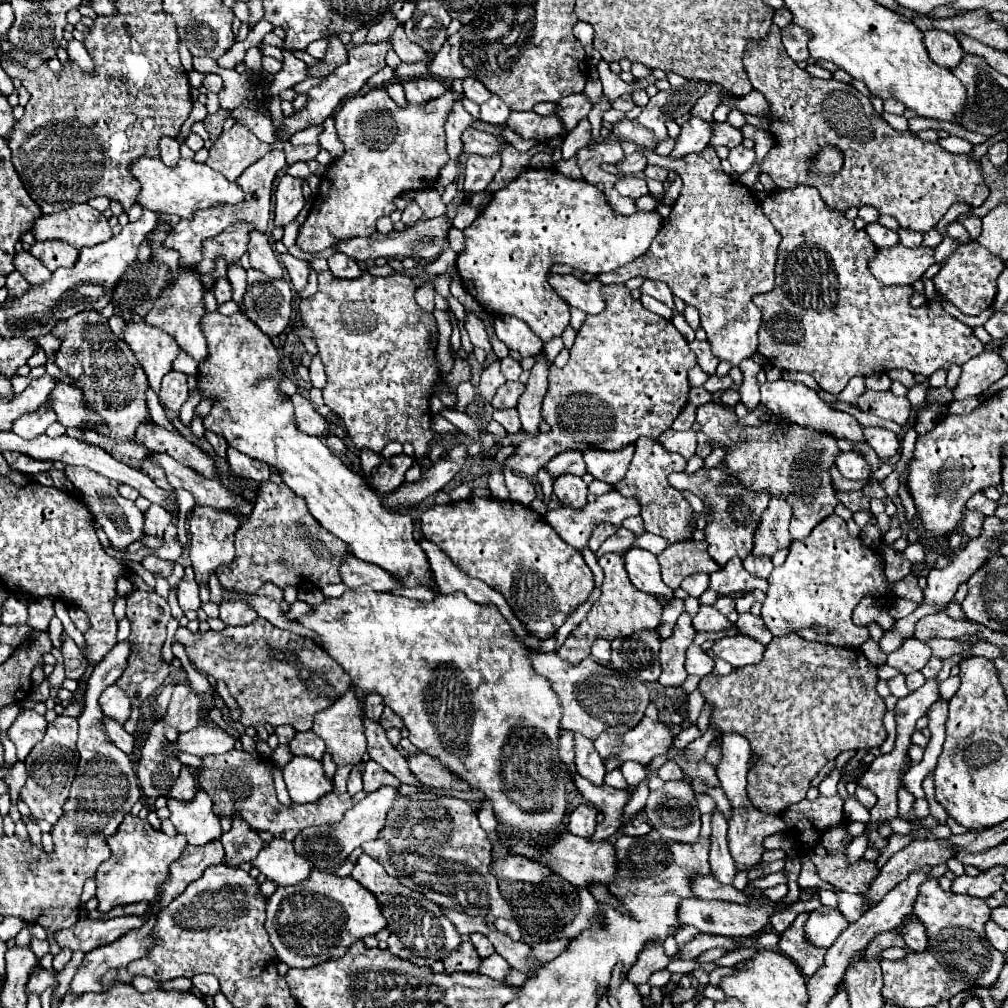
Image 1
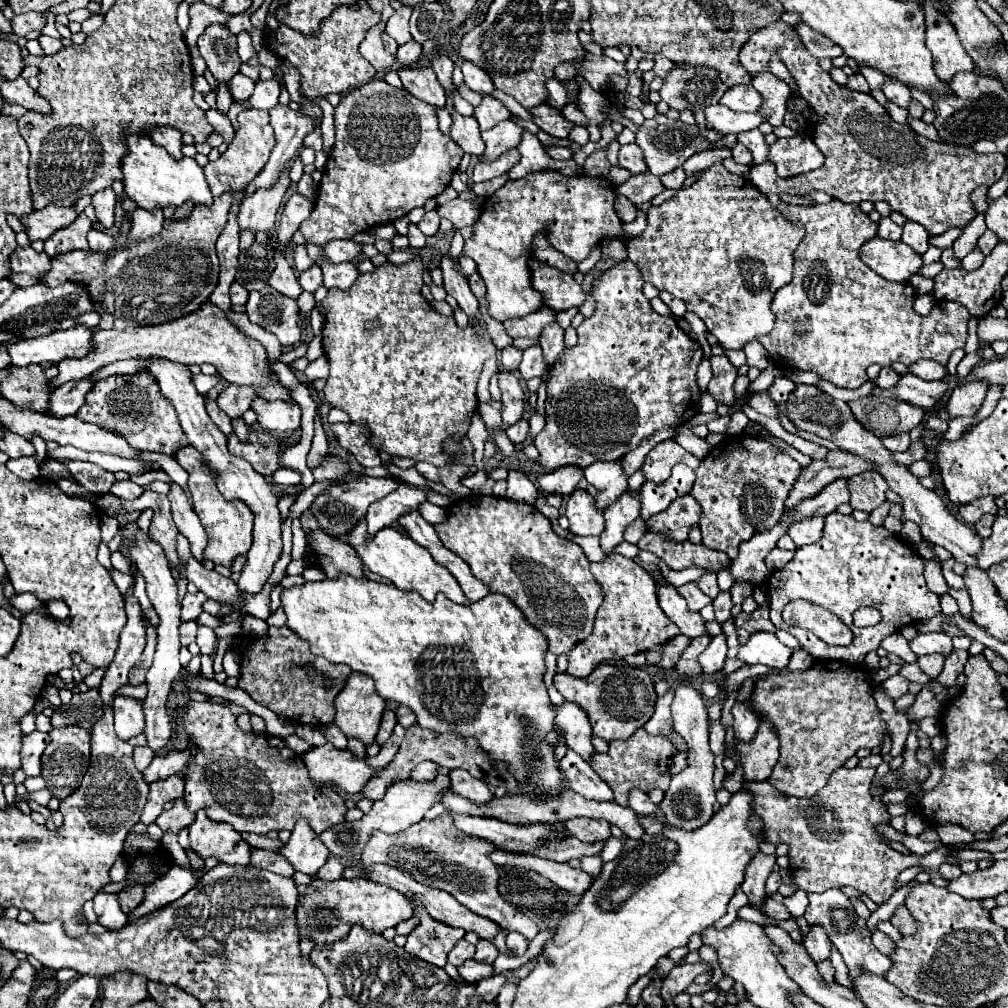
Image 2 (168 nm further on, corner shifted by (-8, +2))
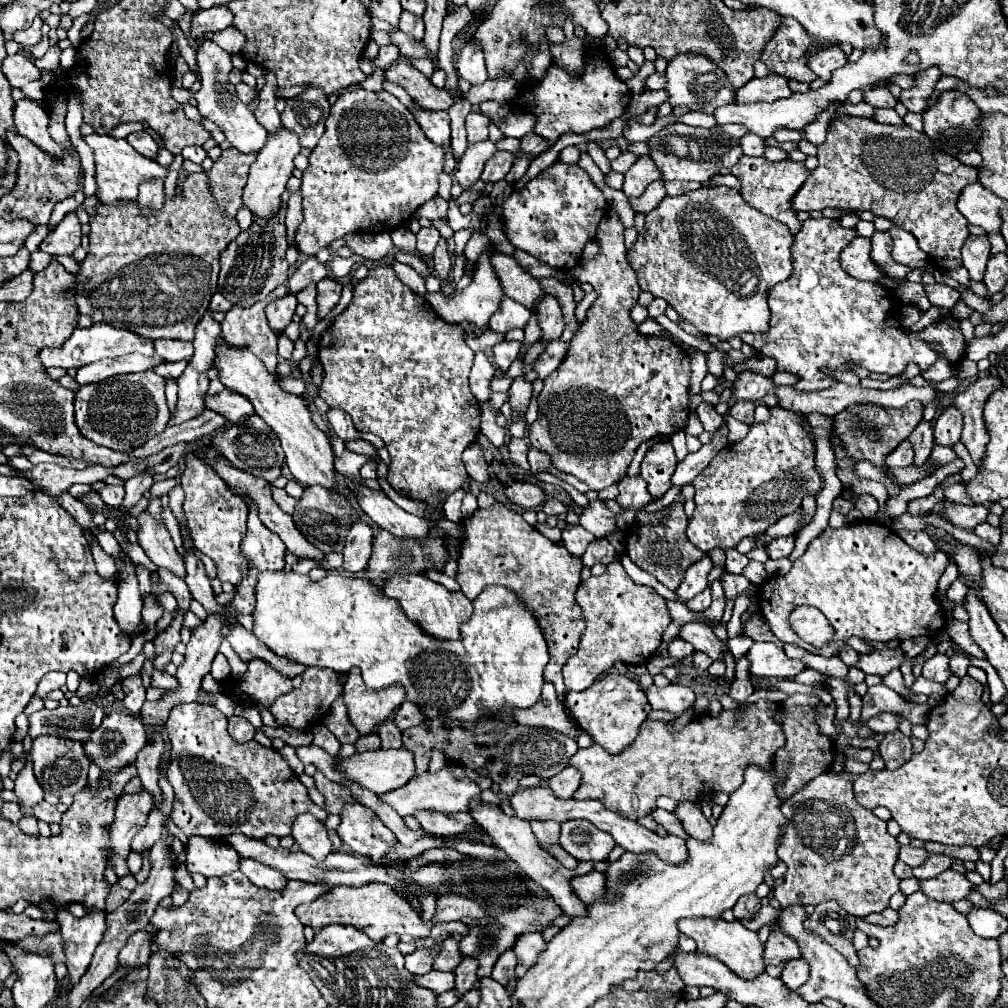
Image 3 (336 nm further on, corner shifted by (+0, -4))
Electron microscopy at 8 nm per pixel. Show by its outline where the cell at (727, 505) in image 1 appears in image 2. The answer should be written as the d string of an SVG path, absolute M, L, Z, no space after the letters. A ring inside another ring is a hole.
M737 435L733 439L725 439L721 445L713 447L711 453L701 461L701 465L695 471L695 483L691 489L691 495L701 503L703 517L699 523L703 545L723 551L729 555L729 559L735 559L739 553L739 545L747 539L751 539L757 533L773 529L773 525L779 523L779 517L783 513L783 501L789 495L789 489L793 481L797 479L801 471L801 465L793 461L789 455L785 455L779 447L769 445L761 437L747 437Z

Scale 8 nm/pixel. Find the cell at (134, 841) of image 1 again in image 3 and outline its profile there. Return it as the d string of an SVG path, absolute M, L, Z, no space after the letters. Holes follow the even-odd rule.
M95 909L91 915L75 919L69 911L59 911L57 921L61 921L61 937L65 939L65 957L69 969L67 991L71 991L85 975L91 957L103 939L105 913Z

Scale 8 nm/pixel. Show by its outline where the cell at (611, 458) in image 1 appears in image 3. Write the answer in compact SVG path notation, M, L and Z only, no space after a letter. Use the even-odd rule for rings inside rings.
M601 499L593 501L587 509L583 509L581 525L593 533L597 539L605 539L617 531L617 519L615 515L603 505Z

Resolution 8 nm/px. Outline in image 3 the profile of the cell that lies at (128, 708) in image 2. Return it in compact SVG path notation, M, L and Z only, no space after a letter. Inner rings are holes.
M111 711L111 713L105 713L105 717L103 717L101 725L97 727L97 731L93 731L93 735L89 735L89 739L83 743L83 749L85 749L85 755L101 771L119 773L127 765L135 763L137 753L141 751L141 747L145 747L145 743L147 743L145 727L141 725L141 721L135 715L129 715L125 711Z

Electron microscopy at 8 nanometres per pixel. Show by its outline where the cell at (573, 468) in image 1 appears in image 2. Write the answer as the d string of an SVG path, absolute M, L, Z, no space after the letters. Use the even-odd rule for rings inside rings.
M565 465L565 467L559 467L555 471L541 475L537 479L537 483L545 493L569 495L577 487L577 483L583 479L583 471L585 469L581 469L577 465Z

